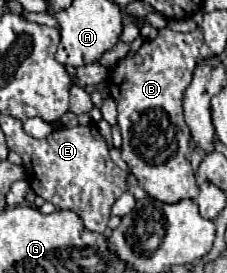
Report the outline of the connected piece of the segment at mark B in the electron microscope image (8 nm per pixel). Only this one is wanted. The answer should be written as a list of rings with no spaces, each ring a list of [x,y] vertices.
[[[168,28],[158,30],[158,36],[154,40],[148,40],[142,44],[136,56],[122,58],[112,72],[108,74],[108,88],[112,98],[118,104],[118,126],[122,130],[122,158],[130,168],[130,174],[136,176],[138,184],[144,188],[144,192],[164,204],[176,204],[184,198],[194,200],[198,196],[198,184],[194,178],[194,170],[190,166],[190,130],[182,116],[182,100],[184,90],[192,82],[192,70],[196,68],[200,46],[202,46],[202,32],[196,28],[194,32],[180,34],[172,32]]]

